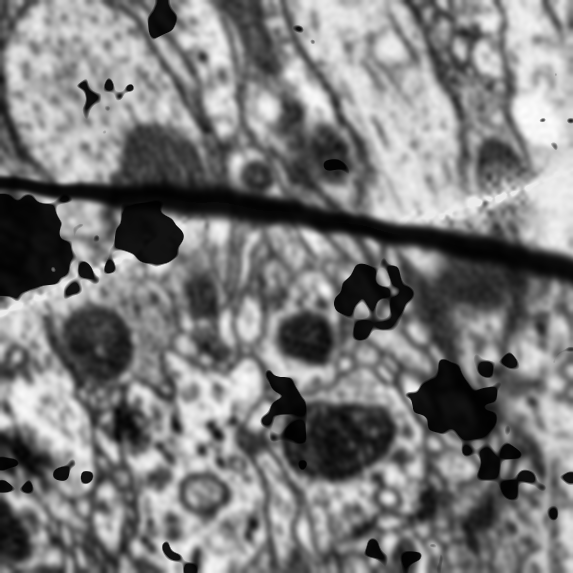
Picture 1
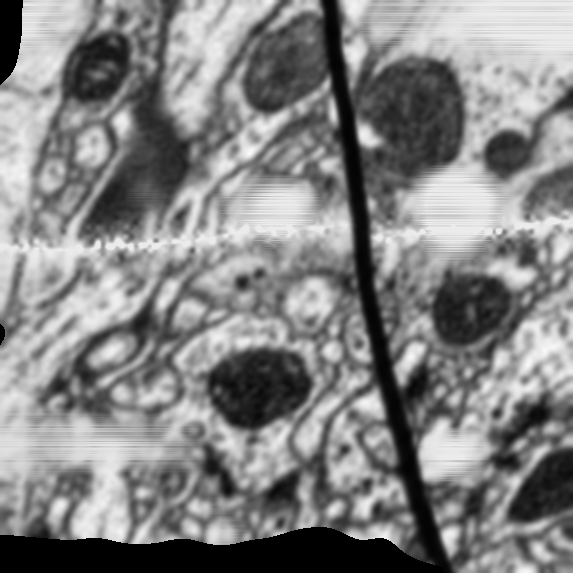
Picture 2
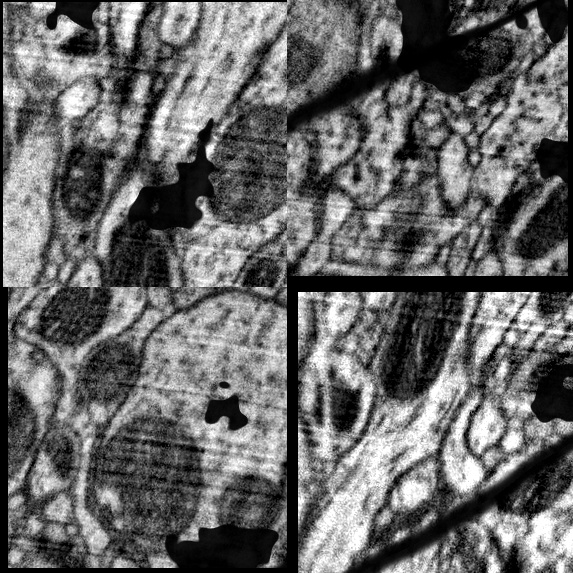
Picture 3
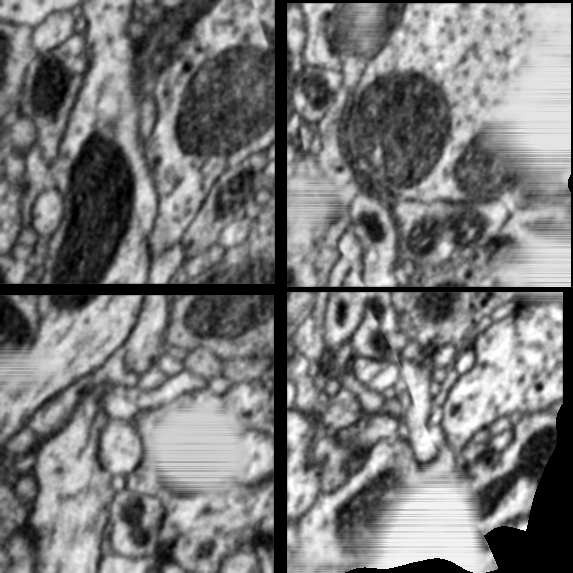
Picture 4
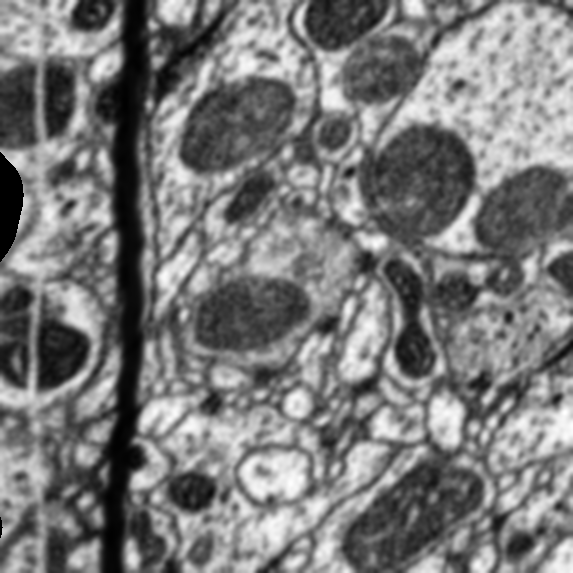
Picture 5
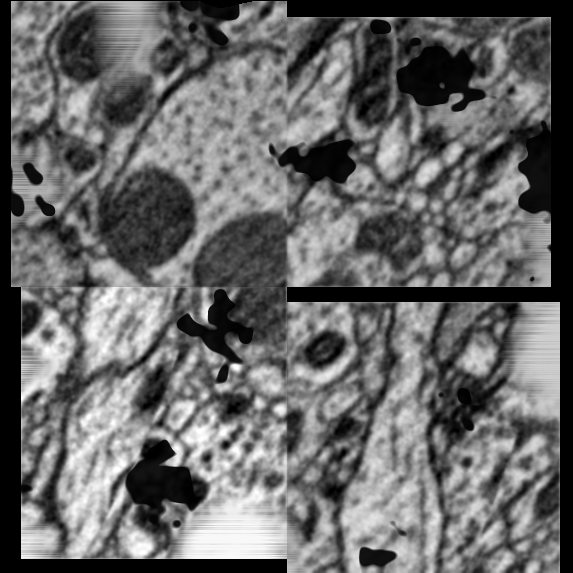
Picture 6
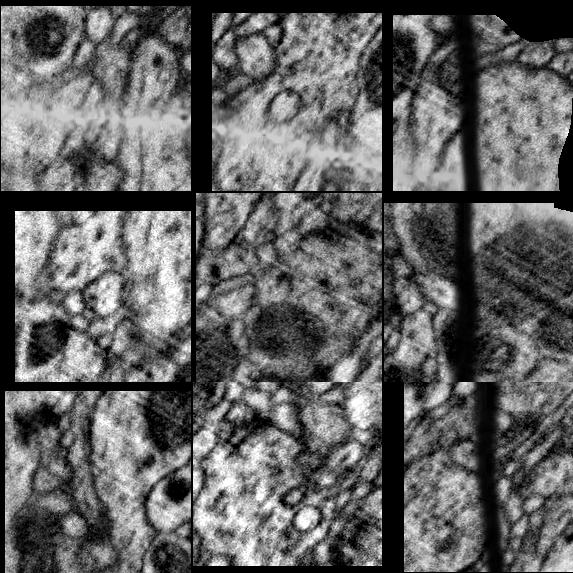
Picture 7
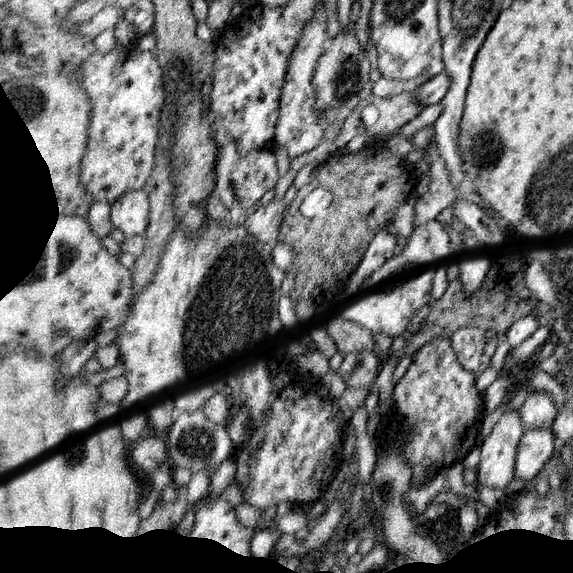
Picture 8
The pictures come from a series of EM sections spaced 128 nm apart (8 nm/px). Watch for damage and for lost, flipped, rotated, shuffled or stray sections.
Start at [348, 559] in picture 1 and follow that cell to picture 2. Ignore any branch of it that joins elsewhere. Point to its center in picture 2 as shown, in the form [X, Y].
[222, 537]

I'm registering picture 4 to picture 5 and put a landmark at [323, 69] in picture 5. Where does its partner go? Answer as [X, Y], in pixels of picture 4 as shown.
[312, 21]

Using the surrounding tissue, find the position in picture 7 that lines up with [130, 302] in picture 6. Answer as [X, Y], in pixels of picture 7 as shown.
[158, 317]

